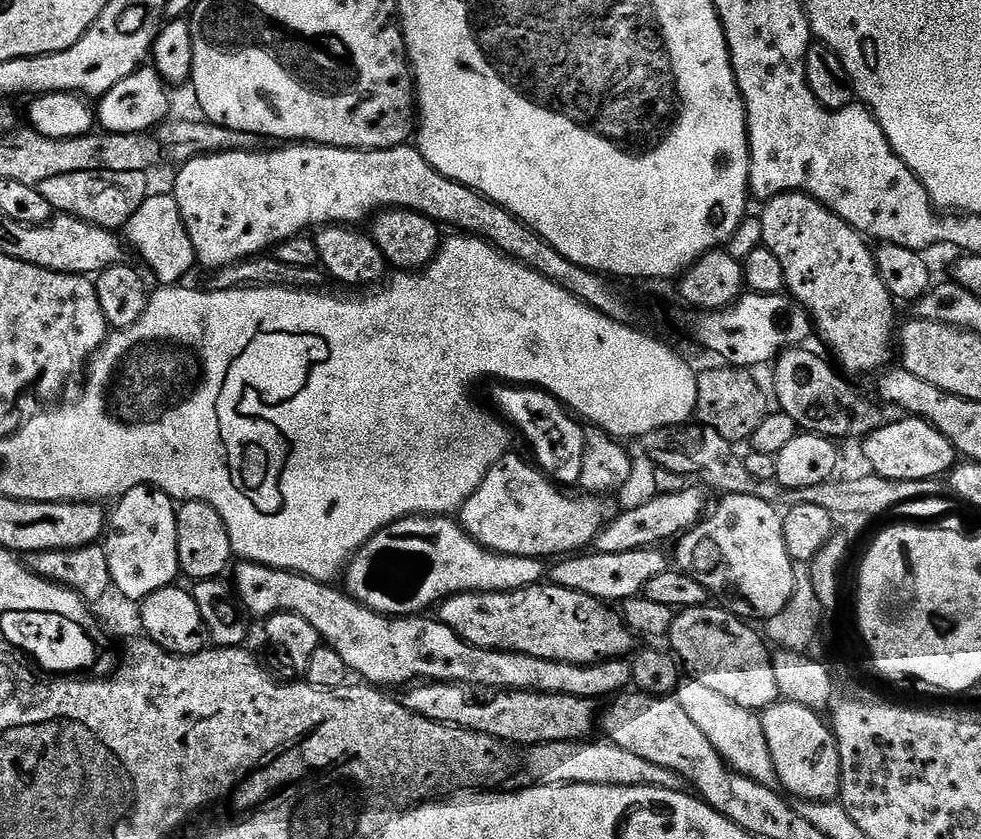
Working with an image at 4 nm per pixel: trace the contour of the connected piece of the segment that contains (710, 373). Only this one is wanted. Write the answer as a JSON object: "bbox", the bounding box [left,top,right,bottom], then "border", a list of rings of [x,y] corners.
{"bbox":[695,366,770,442],"border":[[[719,366],[708,368],[697,375],[698,402],[696,403],[695,419],[710,430],[718,430],[722,438],[733,442],[751,441],[758,426],[770,414],[770,407],[764,401],[758,385],[752,381],[753,373],[742,368]]]}

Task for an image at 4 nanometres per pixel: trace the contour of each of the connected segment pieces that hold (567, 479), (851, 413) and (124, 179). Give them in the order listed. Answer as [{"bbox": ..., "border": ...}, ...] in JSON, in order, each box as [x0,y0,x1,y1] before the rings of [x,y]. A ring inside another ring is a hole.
[{"bbox":[490,382,585,488],"border":[[[498,382],[491,385],[490,398],[496,406],[495,411],[513,428],[520,429],[525,440],[530,444],[535,456],[537,467],[554,483],[562,488],[579,485],[582,474],[583,455],[585,453],[585,427],[561,404],[556,397],[534,386],[513,385]]]},{"bbox":[771,346,886,440],"border":[[[808,346],[785,348],[776,357],[771,369],[772,388],[780,403],[777,405],[788,417],[793,418],[797,429],[828,439],[842,440],[850,436],[858,440],[882,428],[886,422],[885,409],[877,401],[870,402],[862,393],[855,392],[831,363],[828,365],[810,349]]]},{"bbox":[39,172,149,230],"border":[[[148,172],[58,174],[57,177],[47,178],[39,185],[39,189],[42,198],[46,198],[46,202],[50,202],[57,213],[85,220],[99,228],[120,230],[128,225],[134,210],[138,210],[138,206],[142,206],[149,196],[148,178]]]}]

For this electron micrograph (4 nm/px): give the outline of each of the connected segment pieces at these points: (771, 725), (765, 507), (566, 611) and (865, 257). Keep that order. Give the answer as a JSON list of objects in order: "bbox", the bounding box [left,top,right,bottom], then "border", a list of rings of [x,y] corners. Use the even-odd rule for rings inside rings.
[{"bbox":[759,699,840,802],"border":[[[781,699],[763,709],[759,717],[762,730],[766,730],[766,746],[770,746],[770,758],[774,758],[779,787],[789,797],[797,796],[800,802],[836,800],[840,795],[838,746],[832,737],[829,721],[820,716],[823,715],[813,708]]]},{"bbox":[675,496,796,622],"border":[[[724,496],[721,501],[696,527],[675,541],[675,567],[694,578],[694,582],[703,586],[713,601],[719,602],[738,618],[748,622],[767,622],[787,606],[796,585],[796,564],[790,558],[786,542],[782,538],[781,513],[774,505],[762,502],[762,498]]]},{"bbox":[438,582,634,664],"border":[[[541,582],[513,592],[459,592],[457,596],[451,596],[439,604],[438,618],[450,626],[458,638],[476,648],[489,648],[495,652],[521,652],[530,658],[546,658],[567,664],[601,664],[604,660],[627,657],[633,651],[634,634],[624,623],[623,615],[612,608],[615,607],[605,601],[595,600],[590,594],[566,590],[566,586],[551,582]]]},{"bbox":[758,192,898,373],"border":[[[787,192],[775,196],[767,201],[763,208],[764,213],[759,213],[758,216],[762,228],[763,247],[768,248],[770,254],[774,254],[774,258],[778,258],[787,295],[808,313],[814,325],[815,335],[820,335],[824,339],[825,346],[836,355],[835,363],[845,373],[879,373],[889,363],[887,360],[891,356],[893,359],[894,356],[894,337],[898,332],[897,305],[878,274],[873,249],[868,249],[869,241],[807,192]]]}]

